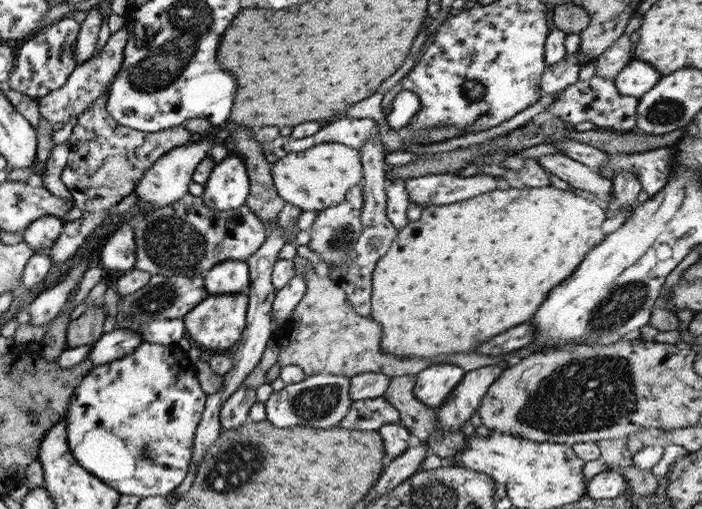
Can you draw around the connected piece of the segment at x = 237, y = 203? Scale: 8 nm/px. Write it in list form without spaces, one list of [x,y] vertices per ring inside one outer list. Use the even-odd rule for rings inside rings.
[[[231,150],[227,157],[215,163],[201,197],[212,209],[240,208],[250,194],[250,182],[245,159]]]

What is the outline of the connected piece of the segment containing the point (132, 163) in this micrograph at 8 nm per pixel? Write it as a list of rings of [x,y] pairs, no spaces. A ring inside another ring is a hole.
[[[111,83],[102,91],[102,95],[94,100],[80,116],[68,138],[70,156],[64,168],[61,180],[74,198],[74,207],[80,208],[84,215],[77,220],[64,224],[64,231],[47,254],[52,257],[54,266],[63,264],[72,258],[78,248],[84,244],[87,236],[108,216],[108,210],[114,208],[136,188],[136,184],[151,166],[170,150],[187,145],[196,138],[182,125],[167,128],[161,131],[145,133],[118,124],[114,117],[106,110]]]

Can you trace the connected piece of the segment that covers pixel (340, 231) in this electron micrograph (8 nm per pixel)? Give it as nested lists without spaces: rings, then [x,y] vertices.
[[[362,183],[358,186],[352,186],[346,192],[344,202],[318,211],[318,216],[315,218],[312,226],[310,226],[310,242],[308,246],[317,254],[322,254],[323,259],[321,260],[328,265],[328,272],[342,263],[342,259],[346,257],[346,253],[350,253],[354,243],[356,243],[356,239],[362,233],[362,227],[364,226],[362,226],[362,220],[360,220],[360,213],[362,212],[363,202]]]

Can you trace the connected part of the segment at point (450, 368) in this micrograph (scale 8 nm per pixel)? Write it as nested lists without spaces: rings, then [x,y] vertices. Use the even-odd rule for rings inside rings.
[[[431,364],[415,375],[414,395],[419,402],[436,410],[460,385],[466,374],[464,368],[454,364]]]

